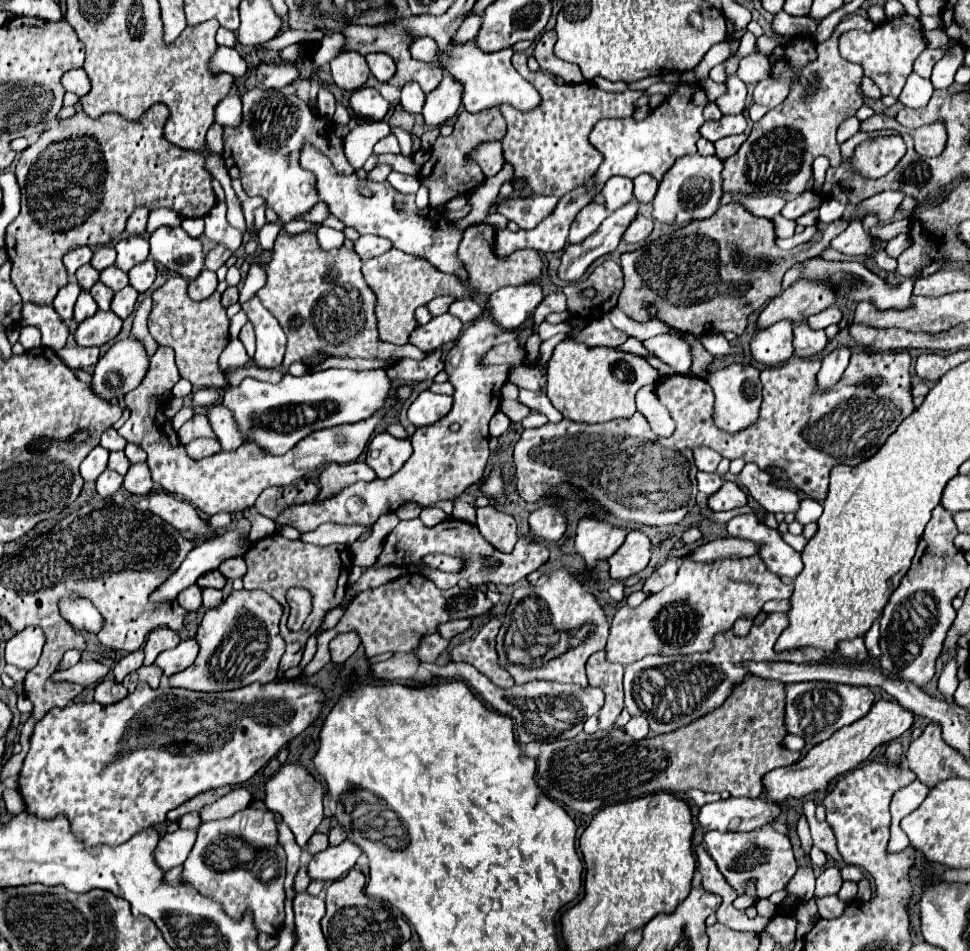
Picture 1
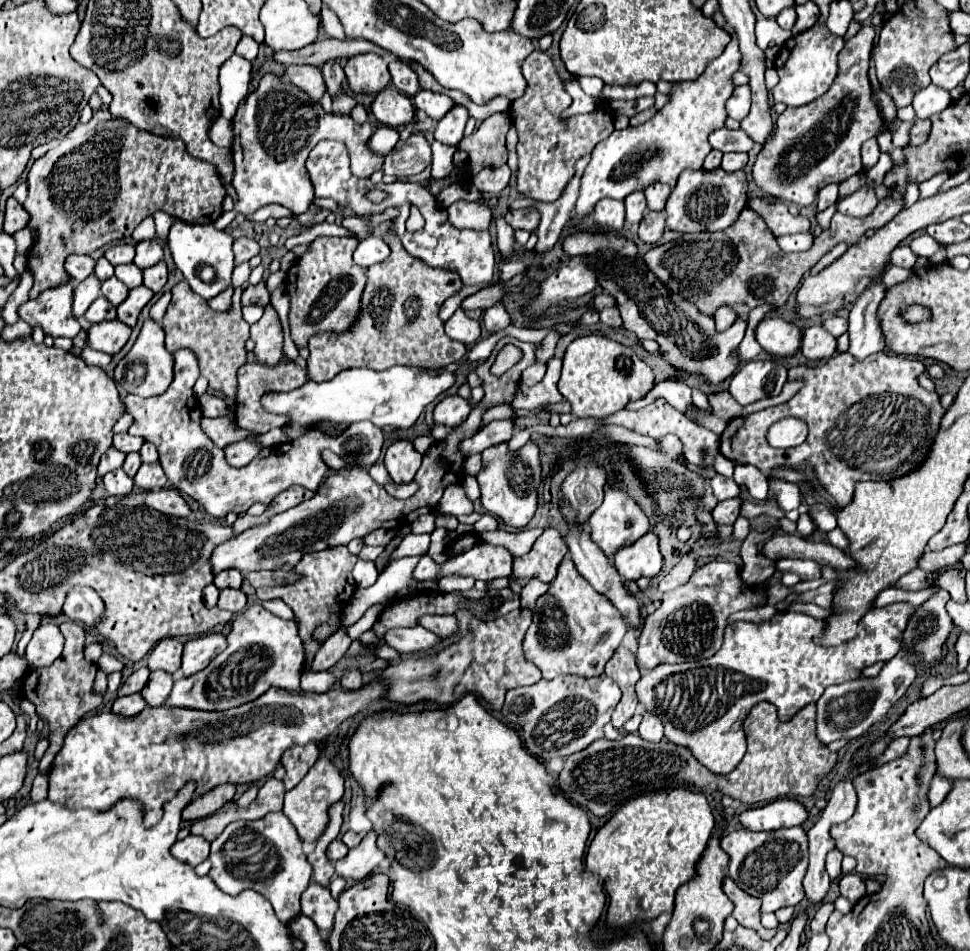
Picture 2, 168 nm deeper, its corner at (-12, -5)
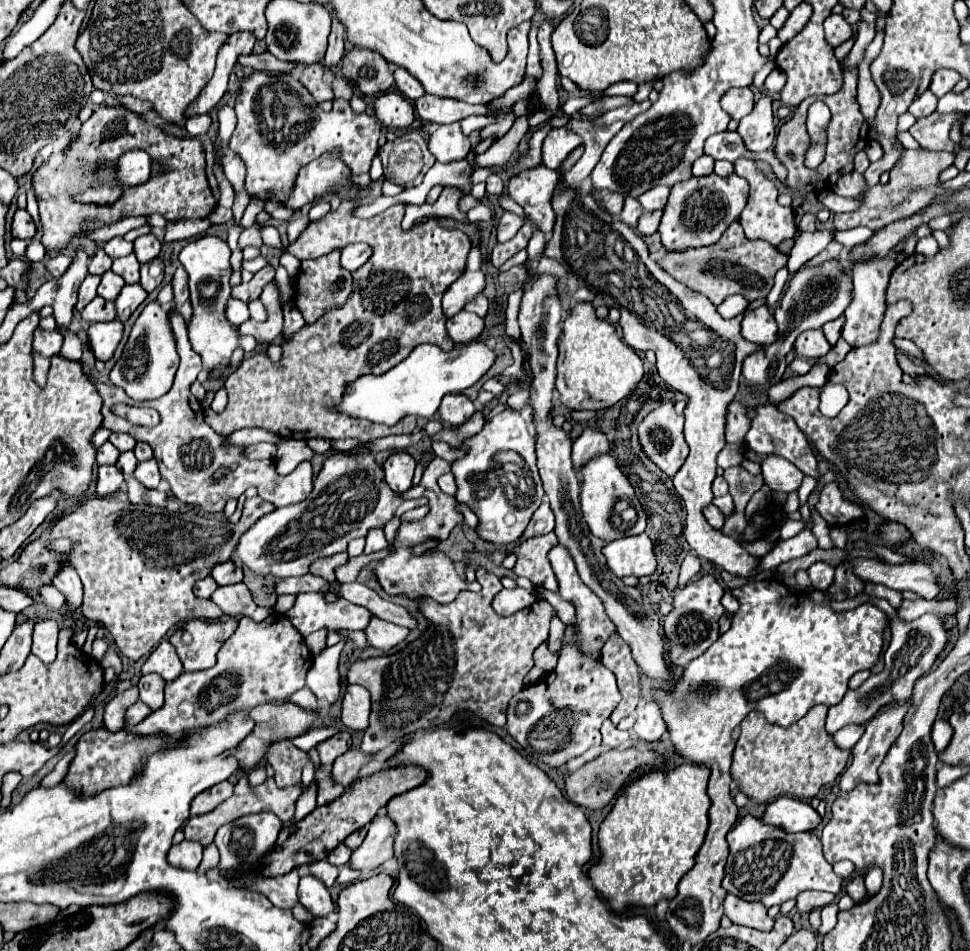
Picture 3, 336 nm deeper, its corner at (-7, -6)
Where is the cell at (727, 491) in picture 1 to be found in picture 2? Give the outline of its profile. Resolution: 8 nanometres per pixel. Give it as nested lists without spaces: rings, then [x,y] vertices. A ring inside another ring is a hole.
[[[732,498],[732,500],[724,500],[718,502],[716,508],[712,510],[712,518],[716,524],[734,524],[736,518],[740,516],[740,506],[742,506],[742,498]]]

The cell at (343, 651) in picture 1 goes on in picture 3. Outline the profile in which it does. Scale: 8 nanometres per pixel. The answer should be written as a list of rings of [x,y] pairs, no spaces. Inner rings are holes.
[[[347,685],[343,697],[341,723],[353,731],[365,731],[369,727],[369,713],[371,713],[371,701],[367,689],[359,685]]]

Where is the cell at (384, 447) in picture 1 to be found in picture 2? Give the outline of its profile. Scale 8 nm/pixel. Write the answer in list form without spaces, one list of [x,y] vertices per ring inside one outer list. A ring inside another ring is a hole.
[[[396,440],[384,456],[384,466],[396,484],[412,482],[416,470],[420,468],[420,462],[422,454],[414,448],[410,440]]]

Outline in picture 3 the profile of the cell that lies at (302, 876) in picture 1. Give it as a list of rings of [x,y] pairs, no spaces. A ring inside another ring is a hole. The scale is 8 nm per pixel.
[[[325,859],[311,863],[311,865],[309,865],[309,871],[311,871],[311,875],[319,877],[327,887],[333,887],[333,883],[335,883],[335,879],[337,879],[337,875],[339,875],[339,869],[333,867],[331,863],[327,863]]]

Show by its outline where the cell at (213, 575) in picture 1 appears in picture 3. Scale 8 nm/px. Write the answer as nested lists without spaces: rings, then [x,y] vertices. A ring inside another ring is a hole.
[[[225,561],[225,563],[219,563],[211,577],[219,583],[219,585],[233,585],[233,583],[241,583],[243,579],[243,571],[241,567],[237,567],[233,561]]]

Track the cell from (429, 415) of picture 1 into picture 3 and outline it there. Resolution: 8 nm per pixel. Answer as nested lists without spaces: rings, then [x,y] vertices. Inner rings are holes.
[[[455,393],[455,395],[447,395],[443,397],[443,403],[439,407],[439,415],[441,415],[441,421],[451,425],[451,427],[457,427],[457,425],[463,425],[471,415],[475,413],[475,405],[473,401],[463,395],[463,393]]]

